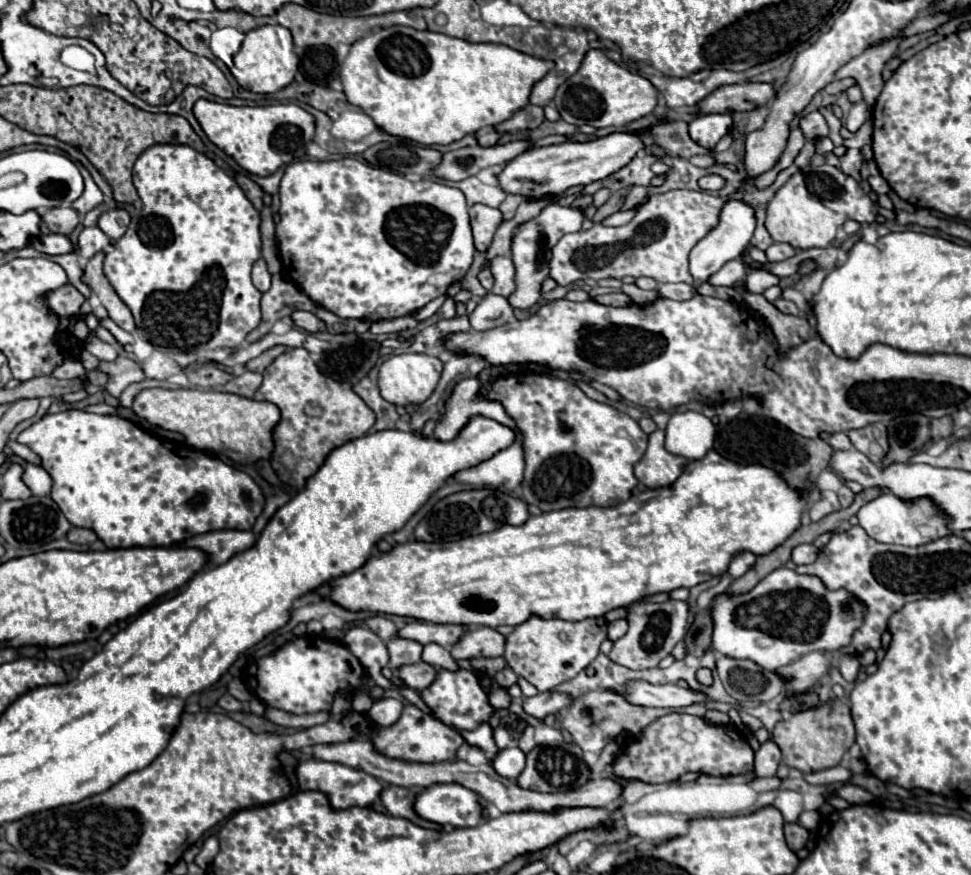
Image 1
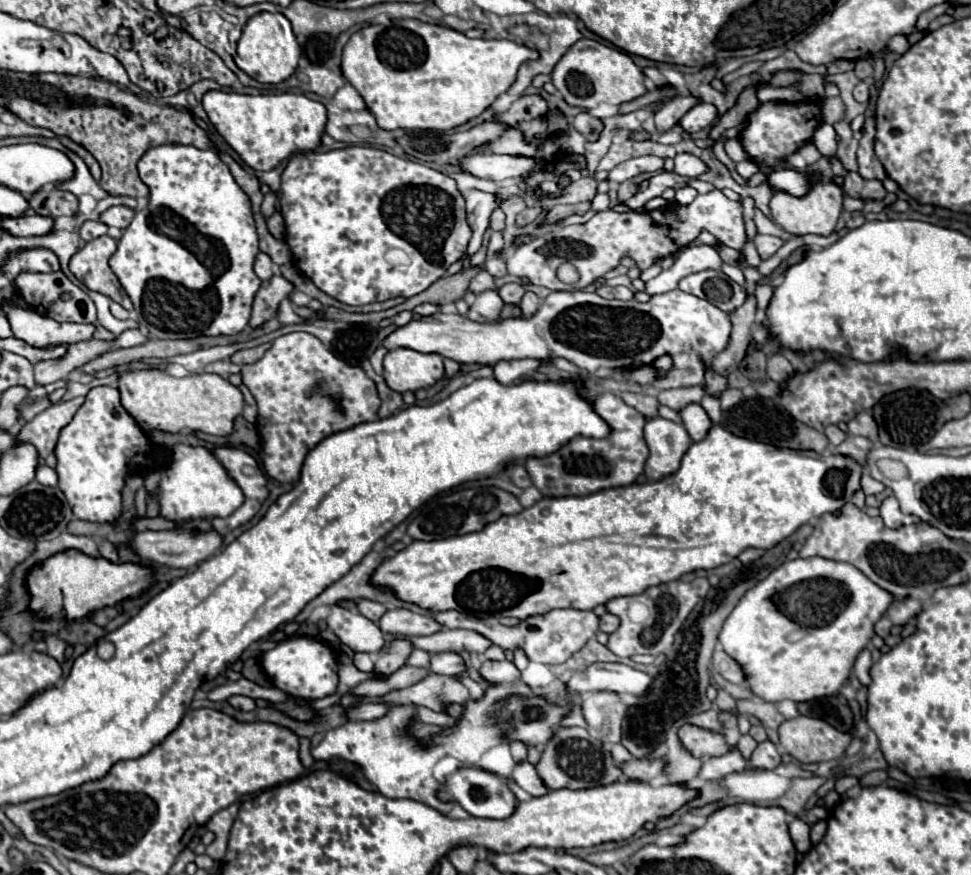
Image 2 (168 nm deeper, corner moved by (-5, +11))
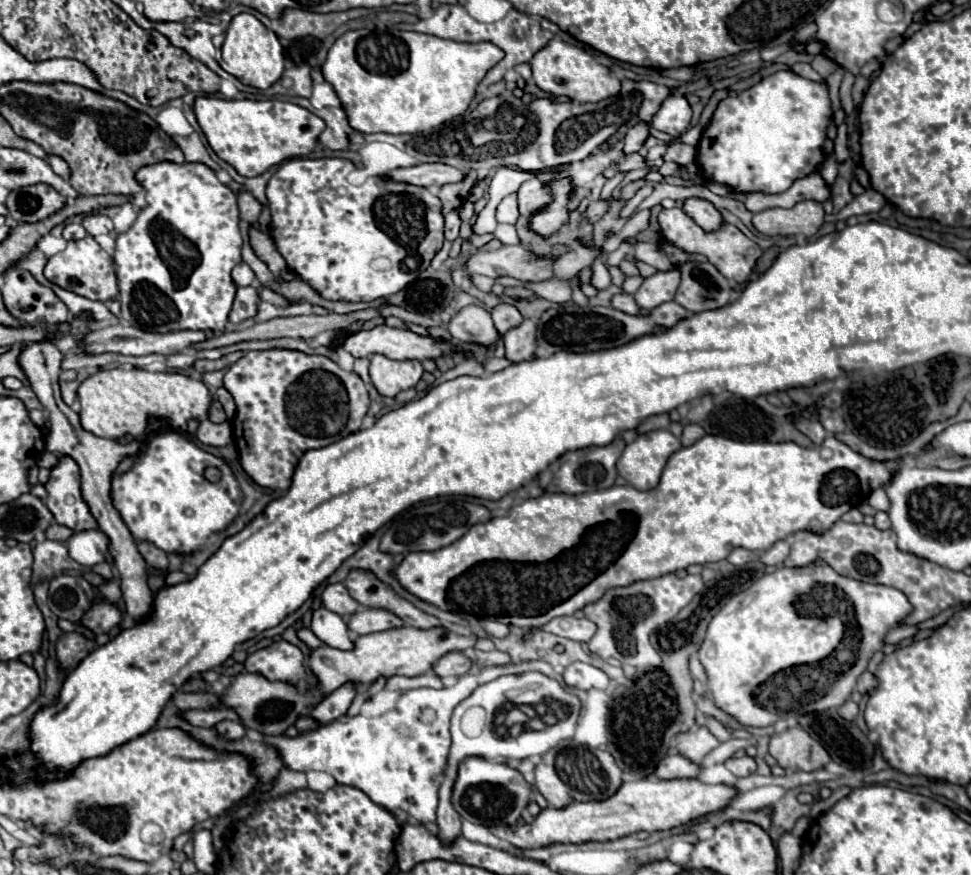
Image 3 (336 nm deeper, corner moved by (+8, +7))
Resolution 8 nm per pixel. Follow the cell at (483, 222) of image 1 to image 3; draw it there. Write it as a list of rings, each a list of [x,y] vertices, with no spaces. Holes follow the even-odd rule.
[[[457,211],[445,215],[445,237],[449,241],[453,241],[453,239],[459,237],[459,225],[461,225],[461,219],[459,219]]]

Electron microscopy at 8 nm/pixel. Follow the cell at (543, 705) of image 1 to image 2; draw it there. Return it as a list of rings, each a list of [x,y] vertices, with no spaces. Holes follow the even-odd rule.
[[[594,663],[584,673],[574,673],[566,683],[568,691],[614,691],[636,697],[646,697],[646,689],[654,683],[654,675],[638,671],[622,663]]]

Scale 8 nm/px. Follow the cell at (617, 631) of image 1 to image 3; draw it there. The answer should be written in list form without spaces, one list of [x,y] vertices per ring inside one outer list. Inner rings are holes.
[[[573,615],[571,617],[555,617],[543,629],[553,633],[553,635],[567,637],[573,641],[589,641],[597,631],[597,627],[589,619],[585,619],[585,617],[577,619]]]

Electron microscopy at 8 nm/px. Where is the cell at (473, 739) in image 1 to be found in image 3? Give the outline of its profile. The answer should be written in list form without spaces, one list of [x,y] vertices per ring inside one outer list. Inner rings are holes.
[[[319,607],[313,611],[311,631],[323,643],[327,643],[335,649],[353,649],[353,639],[351,639],[351,633],[349,633],[345,619],[325,607]]]

